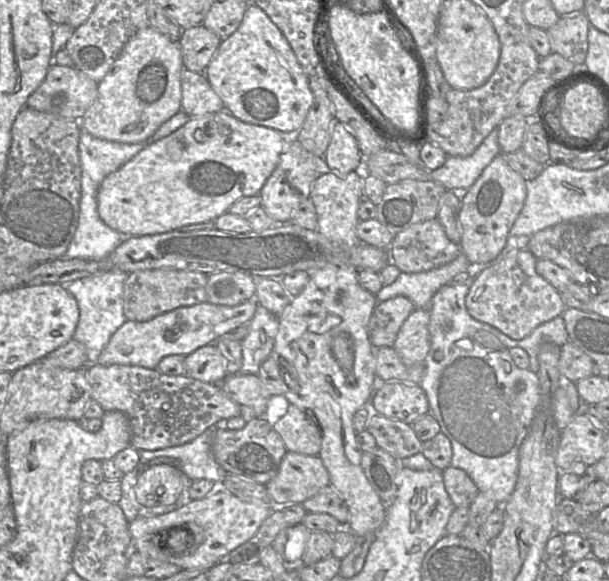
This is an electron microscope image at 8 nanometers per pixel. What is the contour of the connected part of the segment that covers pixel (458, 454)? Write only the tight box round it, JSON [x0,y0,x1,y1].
[420,277,569,505]

